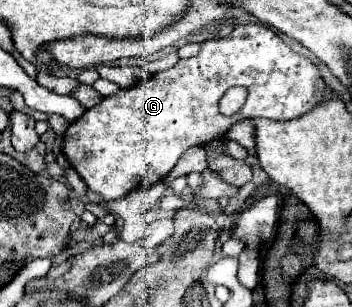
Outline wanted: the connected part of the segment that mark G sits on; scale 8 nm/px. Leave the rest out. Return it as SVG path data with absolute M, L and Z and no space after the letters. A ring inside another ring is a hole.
M242 23L226 37L210 37L204 41L202 51L188 59L178 61L176 67L162 71L130 89L120 89L118 93L102 99L96 107L88 109L80 119L70 123L62 139L62 153L68 159L70 167L84 179L90 191L104 197L106 203L116 201L132 193L134 189L150 187L162 181L184 155L186 149L196 145L206 145L212 139L222 137L236 121L240 119L294 119L304 115L316 105L324 93L324 81L318 69L294 49L290 49L272 29L260 23ZM242 85L248 89L248 99L236 115L222 115L218 111L218 101L222 95L234 87Z

